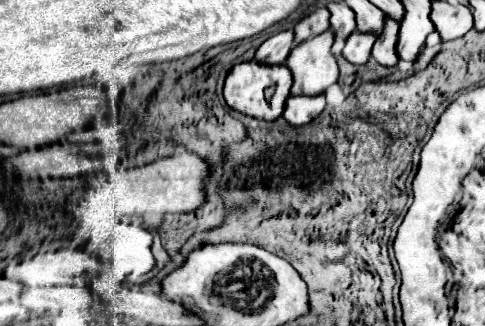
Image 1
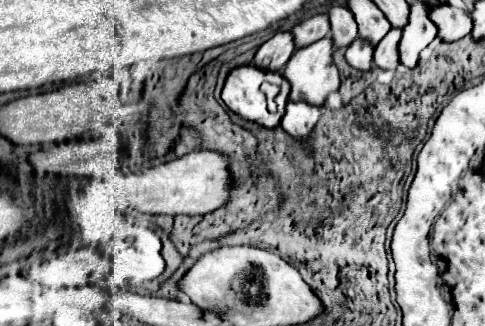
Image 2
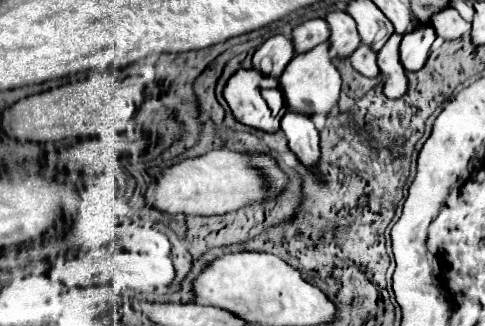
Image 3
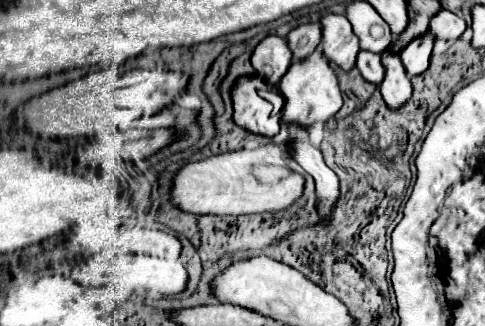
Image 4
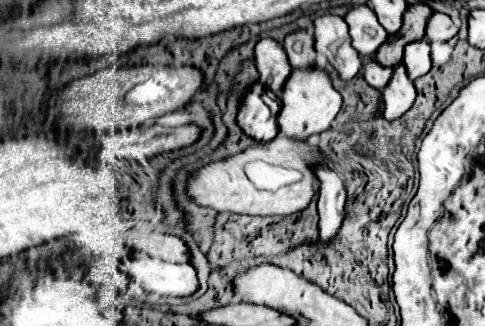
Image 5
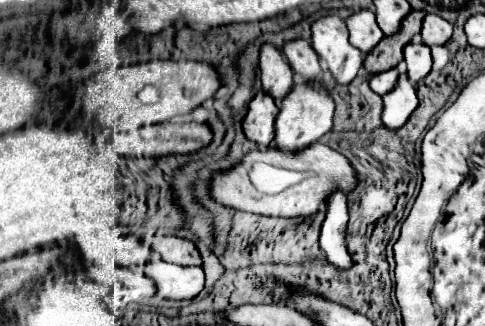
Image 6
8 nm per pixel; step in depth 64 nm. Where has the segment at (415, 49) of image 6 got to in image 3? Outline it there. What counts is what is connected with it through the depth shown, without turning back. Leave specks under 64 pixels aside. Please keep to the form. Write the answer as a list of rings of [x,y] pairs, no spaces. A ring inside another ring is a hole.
[[[414,26],[412,30],[408,30],[402,38],[400,44],[400,62],[408,72],[418,72],[420,68],[424,68],[426,60],[428,60],[428,52],[432,42],[436,40],[434,28],[428,26]]]

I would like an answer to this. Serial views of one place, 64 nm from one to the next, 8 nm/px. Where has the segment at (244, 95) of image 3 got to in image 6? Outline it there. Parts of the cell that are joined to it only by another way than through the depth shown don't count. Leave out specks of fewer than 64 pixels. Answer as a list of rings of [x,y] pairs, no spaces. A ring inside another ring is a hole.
[[[262,92],[256,94],[256,98],[248,104],[248,114],[242,122],[244,134],[248,140],[256,142],[258,146],[266,148],[274,140],[274,120],[276,120],[278,108],[274,100]]]

